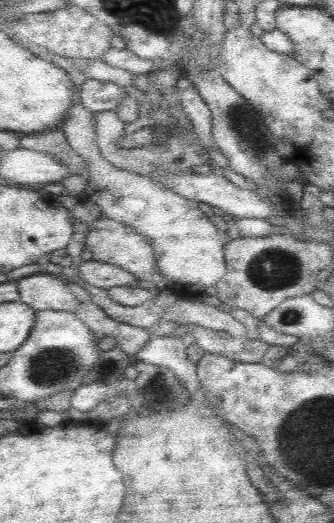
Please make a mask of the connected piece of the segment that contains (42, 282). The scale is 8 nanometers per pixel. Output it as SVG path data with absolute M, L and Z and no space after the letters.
M35 273L17 281L19 300L36 311L75 312L80 302L69 290L67 282L58 275Z

